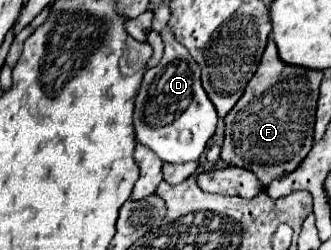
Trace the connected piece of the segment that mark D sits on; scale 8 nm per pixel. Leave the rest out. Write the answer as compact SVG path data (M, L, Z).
M165 27L161 31L165 53L159 65L151 67L143 75L143 83L135 97L135 141L149 147L163 163L187 163L197 161L205 151L207 141L217 127L217 111L201 87L201 71L189 51L177 43L173 31Z

